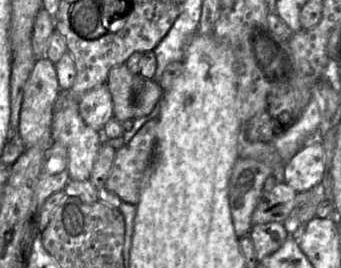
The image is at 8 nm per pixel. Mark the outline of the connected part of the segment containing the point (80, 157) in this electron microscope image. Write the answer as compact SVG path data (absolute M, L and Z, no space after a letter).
M60 90L52 119L52 140L66 147L69 156L69 177L74 181L89 180L99 147L105 140L102 132L94 130L82 119L79 113L79 99L70 90Z

